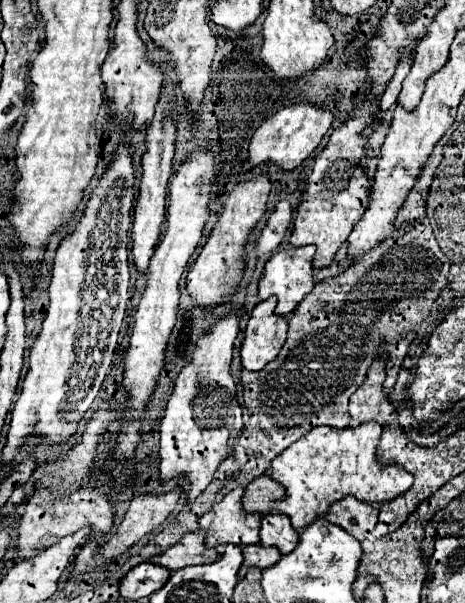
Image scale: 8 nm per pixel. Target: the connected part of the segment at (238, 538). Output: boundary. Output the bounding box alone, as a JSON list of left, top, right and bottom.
[200,486,260,548]

